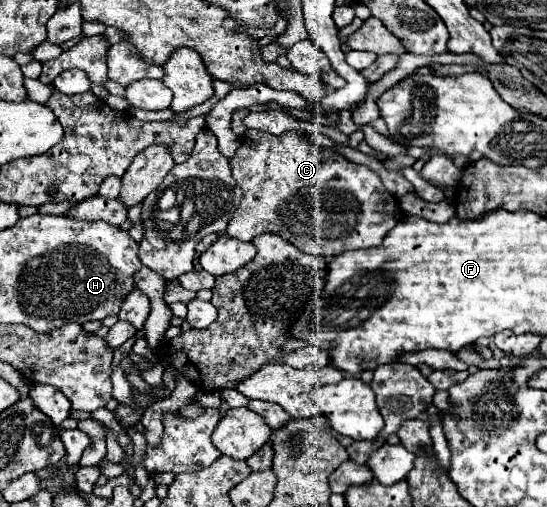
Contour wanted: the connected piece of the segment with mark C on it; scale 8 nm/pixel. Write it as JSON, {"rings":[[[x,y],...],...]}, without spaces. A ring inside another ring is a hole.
{"rings":[[[247,130],[239,150],[229,162],[233,168],[233,178],[243,188],[241,206],[227,226],[227,234],[237,240],[249,242],[263,232],[271,232],[279,234],[305,254],[315,254],[329,260],[347,250],[379,246],[383,236],[399,222],[401,208],[395,196],[387,194],[381,178],[373,170],[349,162],[347,158],[341,158],[331,150],[321,152],[319,148],[309,144],[307,136],[301,132],[271,136],[259,130]]]}

